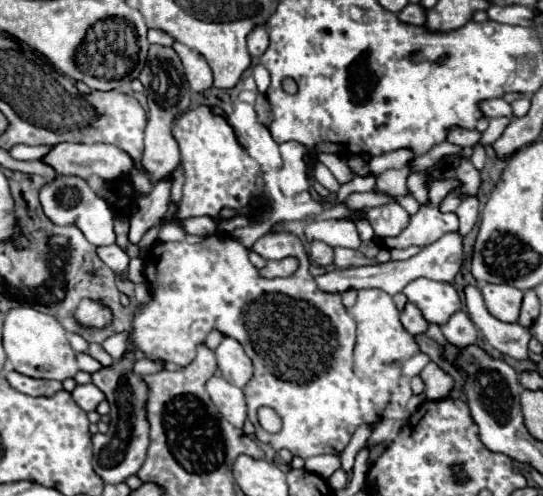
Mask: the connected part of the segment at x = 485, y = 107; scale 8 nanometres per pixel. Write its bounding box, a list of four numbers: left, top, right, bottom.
[479,99,513,117]

